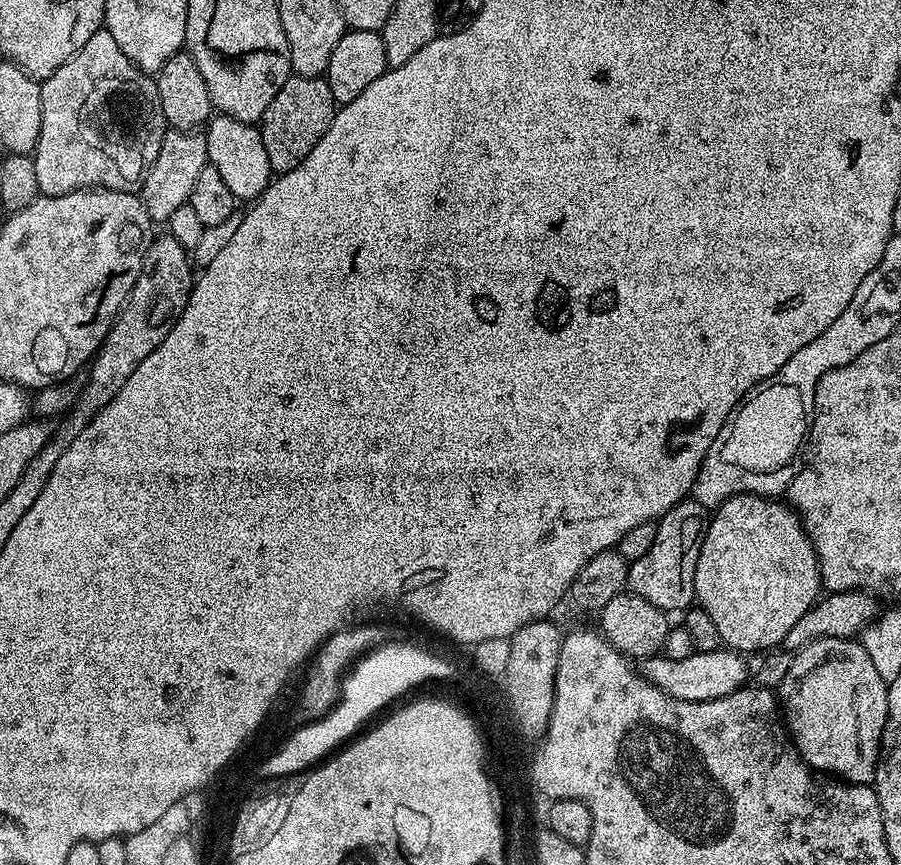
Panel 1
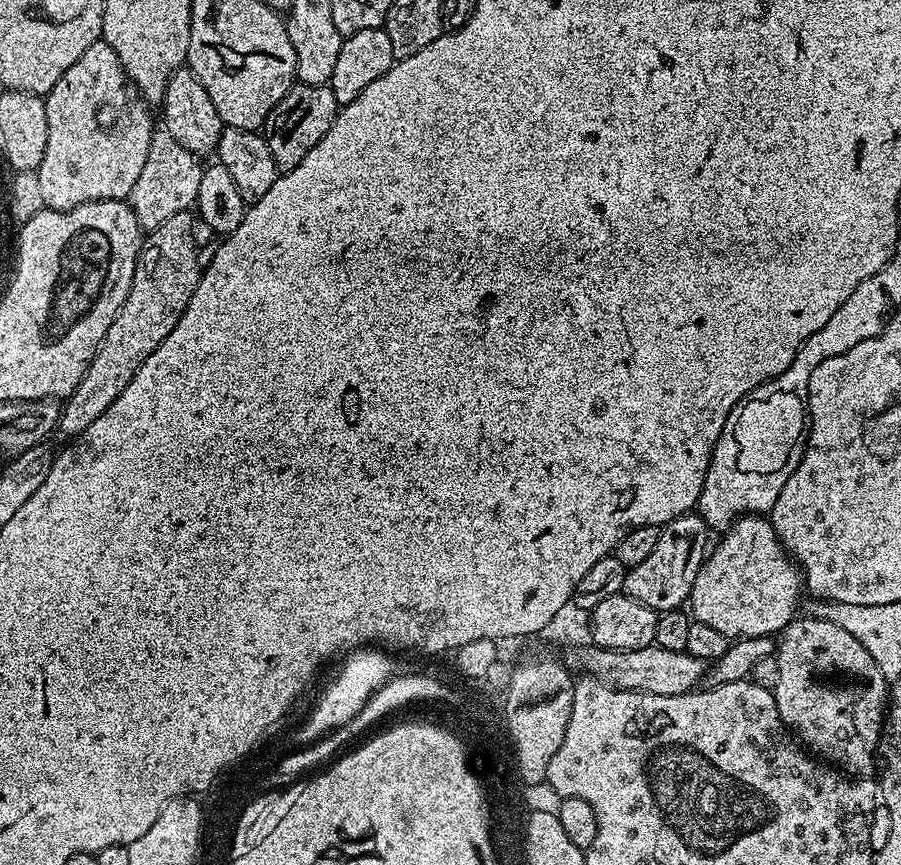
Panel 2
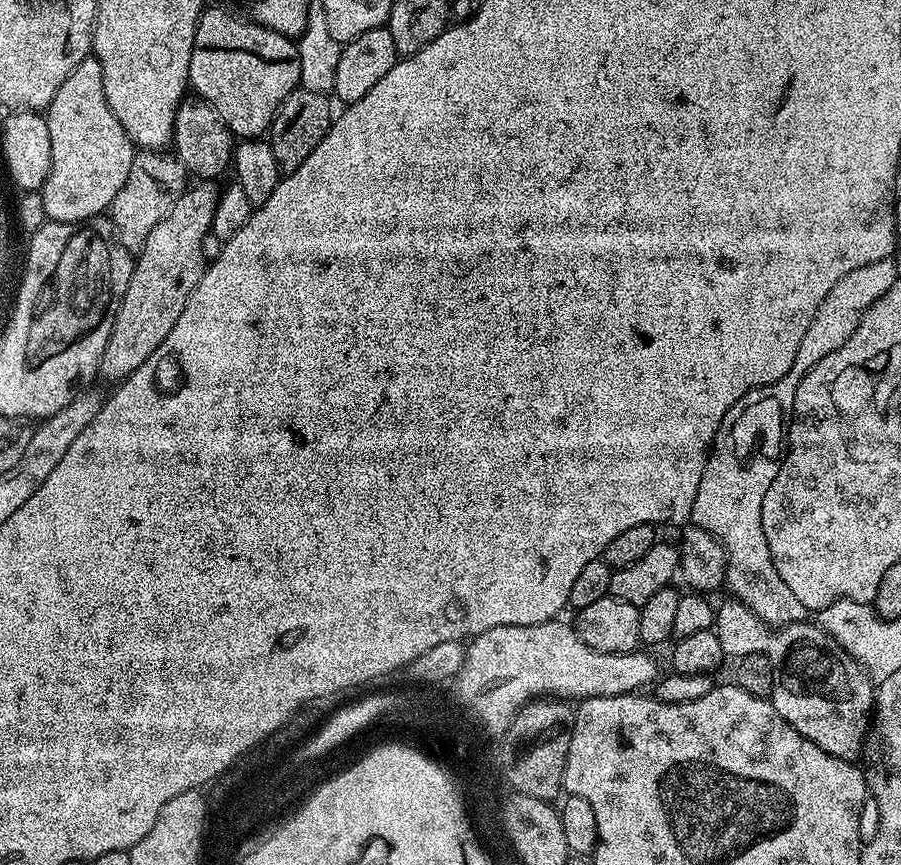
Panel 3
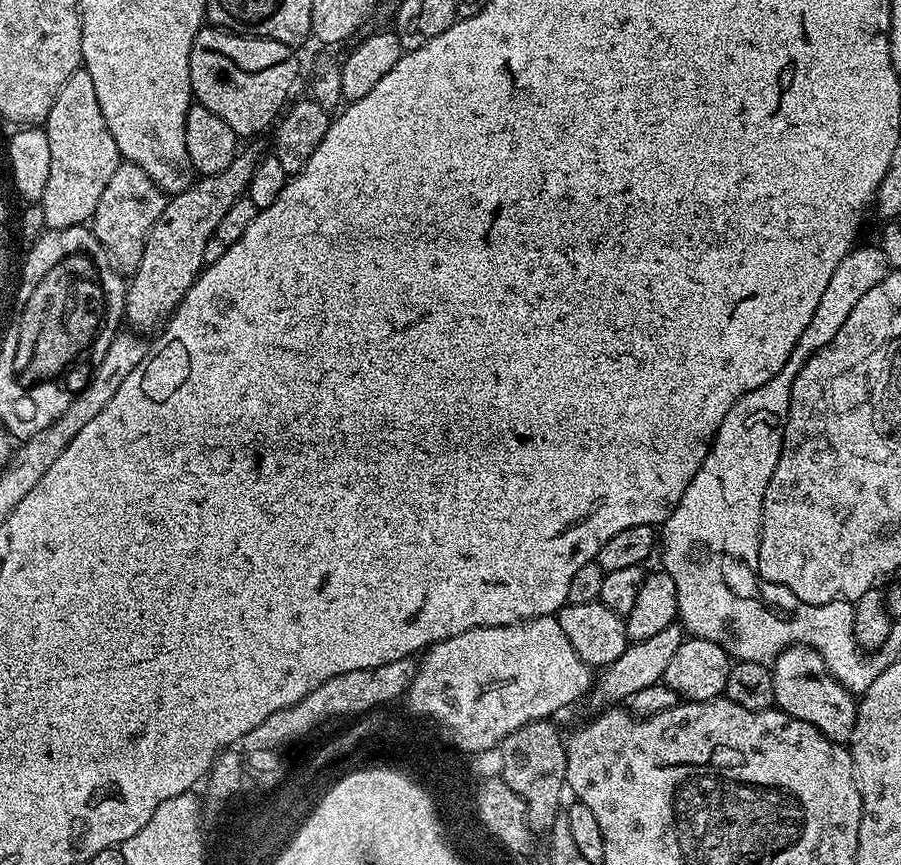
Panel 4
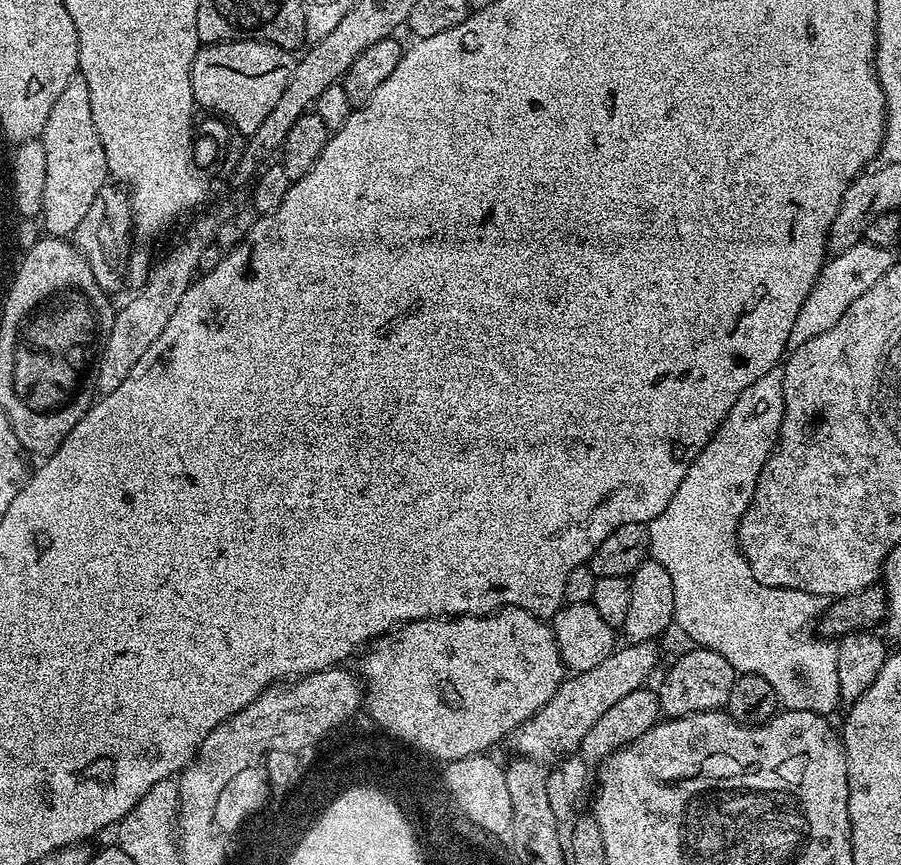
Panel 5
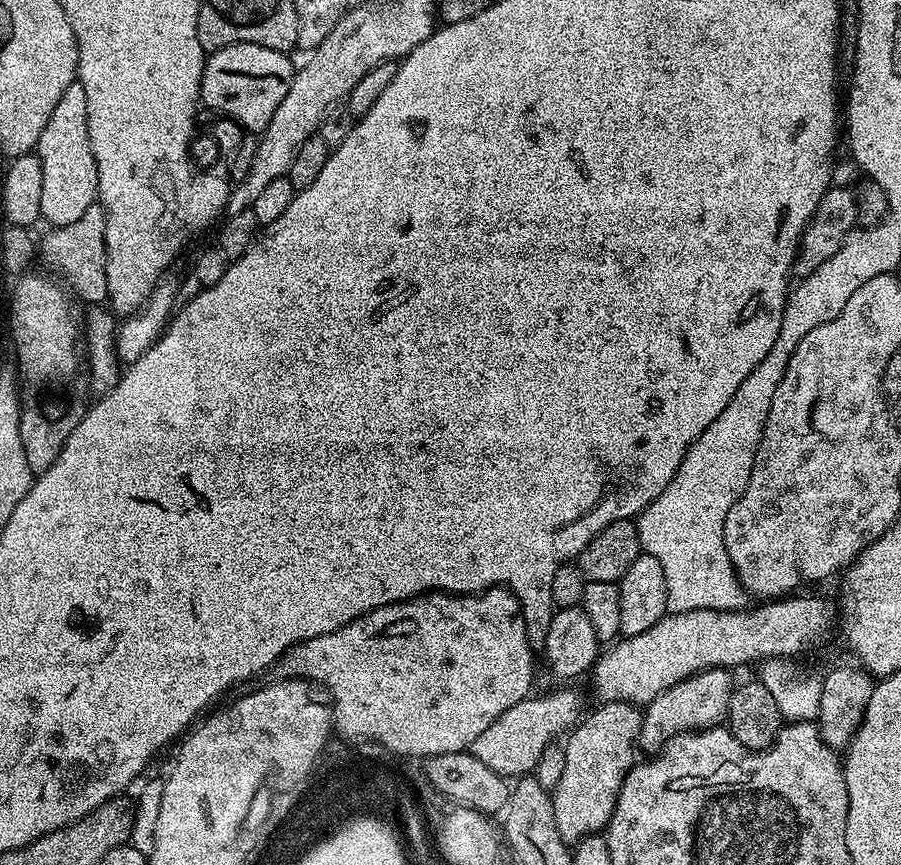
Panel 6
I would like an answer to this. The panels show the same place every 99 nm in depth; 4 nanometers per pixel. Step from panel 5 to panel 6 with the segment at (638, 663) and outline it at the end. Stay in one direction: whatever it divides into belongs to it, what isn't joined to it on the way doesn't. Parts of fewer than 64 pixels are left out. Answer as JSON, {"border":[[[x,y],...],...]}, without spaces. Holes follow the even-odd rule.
{"border":[[[573,687],[561,688],[564,689],[538,698],[529,696],[522,702],[515,703],[498,718],[494,718],[494,722],[490,722],[490,726],[486,726],[482,734],[478,734],[470,749],[478,762],[494,770],[494,774],[505,778],[518,778],[531,773],[546,746],[571,732],[582,718],[584,709],[582,710],[579,694],[570,689]]]}

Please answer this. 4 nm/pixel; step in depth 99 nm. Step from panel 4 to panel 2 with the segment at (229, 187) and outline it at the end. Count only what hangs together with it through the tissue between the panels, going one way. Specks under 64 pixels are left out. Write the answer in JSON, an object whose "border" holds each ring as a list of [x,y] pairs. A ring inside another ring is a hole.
{"border":[[[191,211],[179,212],[174,214],[174,218],[166,218],[166,222],[162,222],[162,226],[158,226],[153,232],[147,233],[140,254],[136,257],[136,269],[128,297],[118,310],[110,330],[106,330],[104,341],[100,343],[100,348],[94,354],[82,382],[78,382],[78,386],[63,401],[58,432],[68,436],[64,438],[80,436],[82,430],[86,430],[86,426],[90,426],[90,422],[94,422],[94,418],[98,418],[108,409],[110,402],[114,402],[114,398],[118,398],[118,394],[122,394],[122,390],[126,390],[130,378],[134,378],[134,374],[138,374],[142,362],[146,362],[146,358],[150,358],[150,354],[154,354],[154,350],[158,350],[158,346],[164,341],[166,334],[170,334],[170,330],[174,330],[178,318],[182,318],[182,314],[198,286],[202,271],[201,253],[194,242],[193,223],[194,216]]]}

